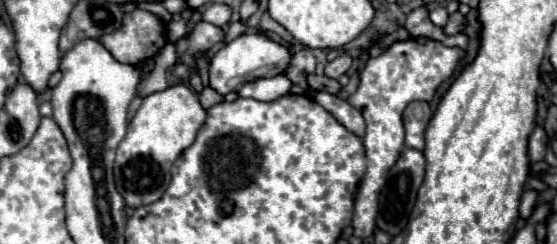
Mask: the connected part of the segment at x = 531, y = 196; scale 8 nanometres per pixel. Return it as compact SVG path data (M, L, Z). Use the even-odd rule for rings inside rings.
M524 191L522 195L522 201L520 201L520 217L522 219L528 219L532 209L534 209L534 203L536 203L536 191Z

